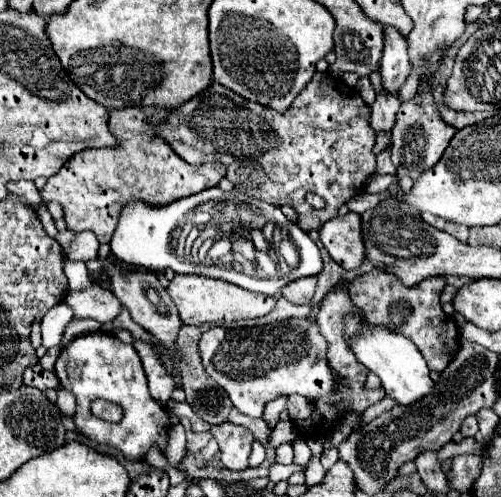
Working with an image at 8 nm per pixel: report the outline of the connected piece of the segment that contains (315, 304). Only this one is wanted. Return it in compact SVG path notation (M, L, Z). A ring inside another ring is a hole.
M320 241L317 242L321 256L324 262L323 272L318 277L314 300L311 303L310 319L317 320L317 314L320 311L322 300L333 289L338 288L343 278L344 269L340 266L341 274L338 275L337 263L329 256L327 250Z

